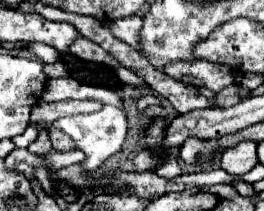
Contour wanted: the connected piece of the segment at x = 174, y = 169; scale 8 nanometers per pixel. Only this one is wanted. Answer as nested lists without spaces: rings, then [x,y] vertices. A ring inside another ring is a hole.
[[[170,153],[170,157],[156,169],[156,173],[158,175],[162,175],[162,177],[166,177],[166,179],[172,179],[172,177],[176,177],[176,175],[180,175],[182,173],[182,169],[180,169],[180,165],[178,165],[178,161],[176,161],[176,157]]]

